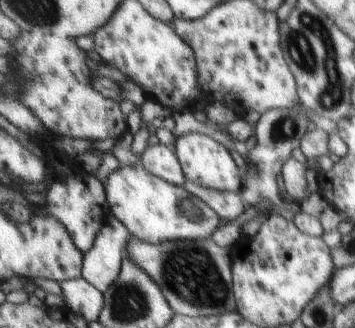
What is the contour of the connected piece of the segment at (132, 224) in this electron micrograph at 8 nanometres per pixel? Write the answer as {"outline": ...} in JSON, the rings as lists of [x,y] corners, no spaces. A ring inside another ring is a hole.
{"outline":[[[123,166],[112,173],[106,182],[108,187],[108,198],[113,213],[132,231],[134,237],[159,245],[160,243],[168,243],[169,241],[203,241],[211,239],[214,232],[222,226],[223,216],[212,205],[209,205],[199,196],[191,193],[186,186],[180,186],[155,174],[148,169]]]}

